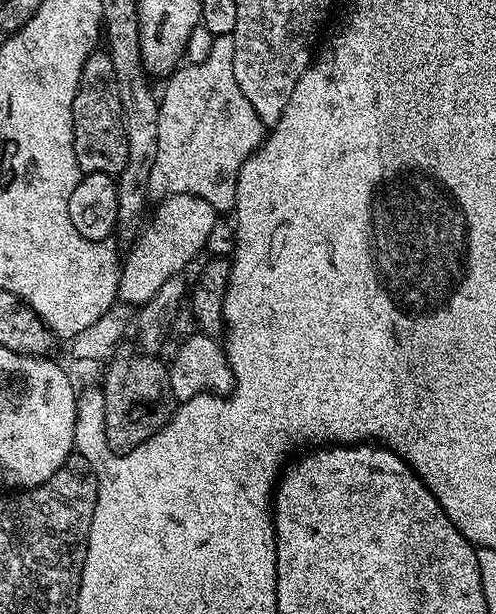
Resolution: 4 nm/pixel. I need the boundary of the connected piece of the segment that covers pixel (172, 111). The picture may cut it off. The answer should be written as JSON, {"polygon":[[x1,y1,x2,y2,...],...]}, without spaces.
{"polygon":[[232,35,216,37,212,43,209,53,198,64,186,63,164,81,165,93,162,91,159,96,159,150,155,166,151,166,149,194,157,202,175,194,195,194,217,213,225,214,237,207,237,175,245,159,261,146,263,125,259,114,251,110,251,102,247,102,243,90,239,90,239,82,235,82]]}

